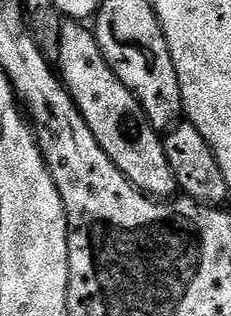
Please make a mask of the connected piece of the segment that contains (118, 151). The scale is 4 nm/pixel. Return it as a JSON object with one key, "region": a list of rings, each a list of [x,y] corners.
{"region":[[[64,22],[58,28],[58,75],[63,80],[72,100],[78,106],[86,126],[90,126],[90,134],[106,150],[110,162],[122,170],[139,192],[153,198],[172,198],[177,195],[176,179],[170,170],[170,162],[166,162],[166,150],[161,133],[150,126],[150,118],[146,118],[146,110],[122,86],[122,82],[110,70],[106,58],[96,41],[96,33],[91,27],[80,22]]]}

